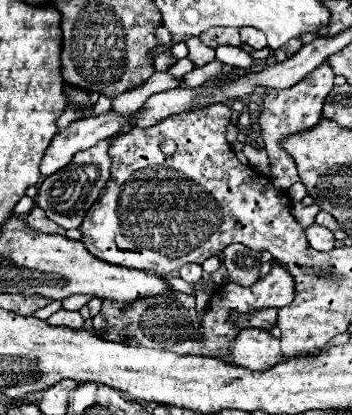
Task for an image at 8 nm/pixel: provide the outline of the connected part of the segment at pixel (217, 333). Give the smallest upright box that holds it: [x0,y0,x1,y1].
[202,261,294,353]

